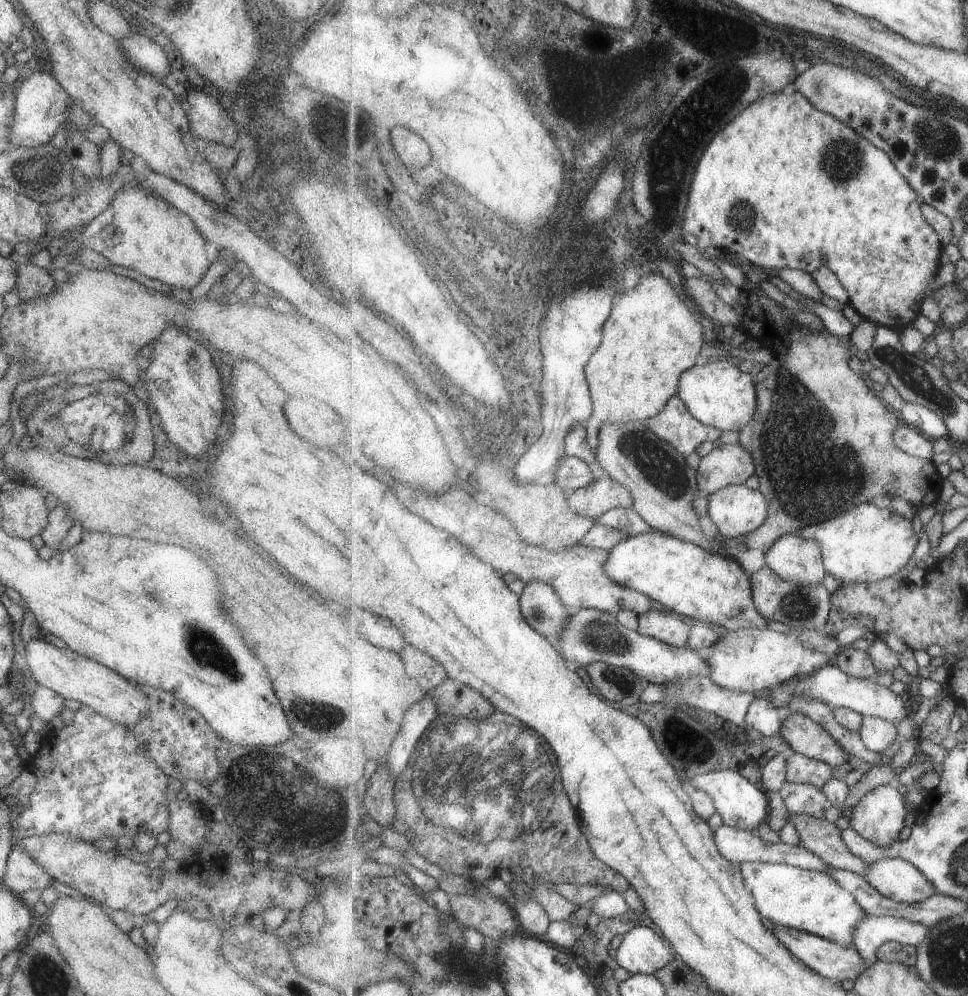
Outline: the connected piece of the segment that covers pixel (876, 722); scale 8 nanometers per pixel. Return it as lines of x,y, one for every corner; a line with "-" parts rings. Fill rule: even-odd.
866,717
859,733
867,748
877,753
889,750
899,736
896,724
879,717

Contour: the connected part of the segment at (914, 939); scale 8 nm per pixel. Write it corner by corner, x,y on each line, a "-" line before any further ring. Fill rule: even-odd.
871,916
855,930
855,947
869,966
878,961
879,947
887,941
919,946
931,934
931,927
904,918

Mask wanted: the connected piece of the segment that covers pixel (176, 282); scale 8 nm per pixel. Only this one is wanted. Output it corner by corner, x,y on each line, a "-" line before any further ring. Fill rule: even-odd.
127,184
125,188
117,190
107,208
83,227
77,242
102,254
111,264
131,268
147,278
157,279
173,288
193,288
210,265
205,256
205,239
199,234
191,218
167,204
163,198
157,198
155,194
139,188
137,184

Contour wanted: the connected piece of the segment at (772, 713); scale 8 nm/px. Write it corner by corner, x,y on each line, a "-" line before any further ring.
757,697
749,707
747,725
754,732
773,736
783,731
784,715
768,698

